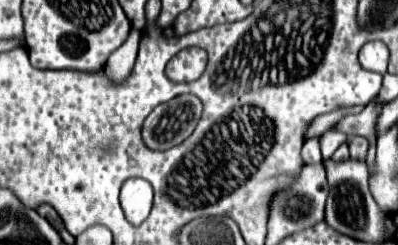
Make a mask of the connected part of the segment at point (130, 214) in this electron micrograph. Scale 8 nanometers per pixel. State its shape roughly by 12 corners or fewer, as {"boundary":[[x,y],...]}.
{"boundary":[[130,178],[120,192],[122,210],[140,226],[152,202],[152,188]]}

